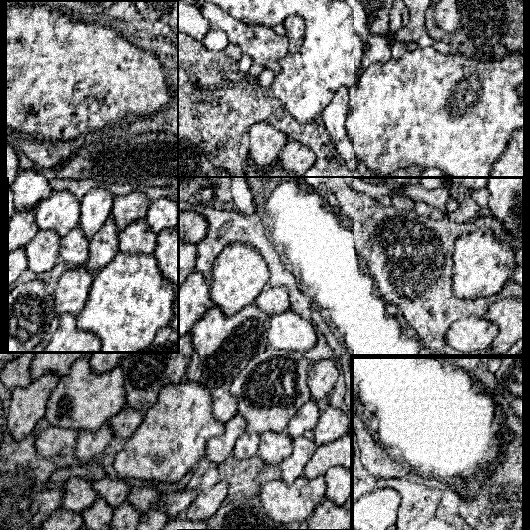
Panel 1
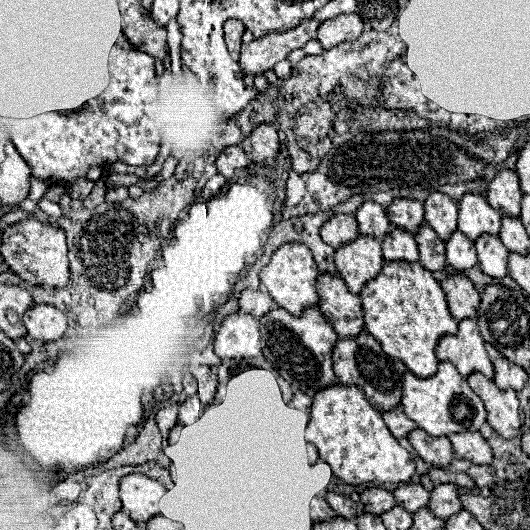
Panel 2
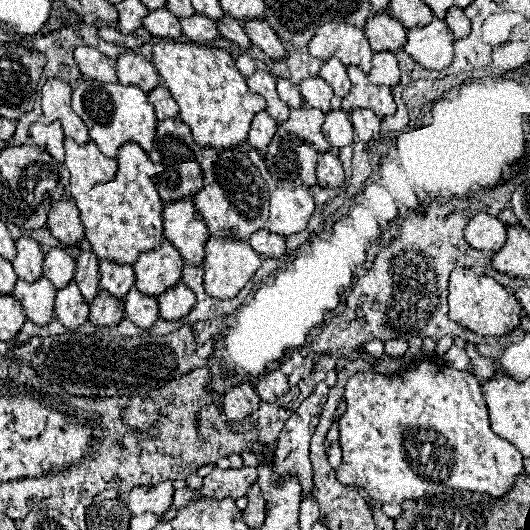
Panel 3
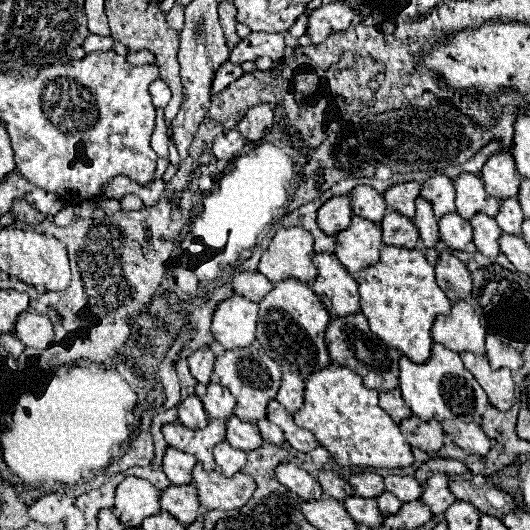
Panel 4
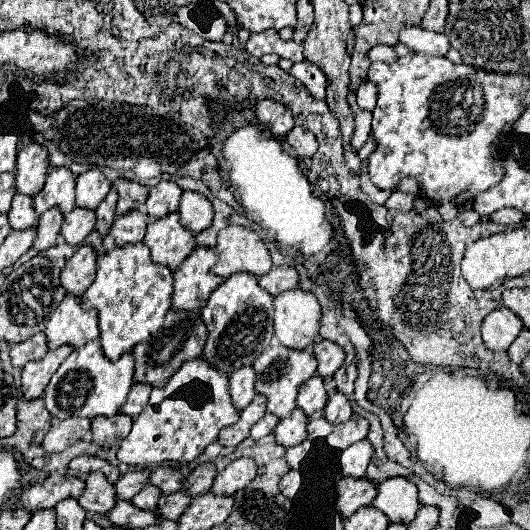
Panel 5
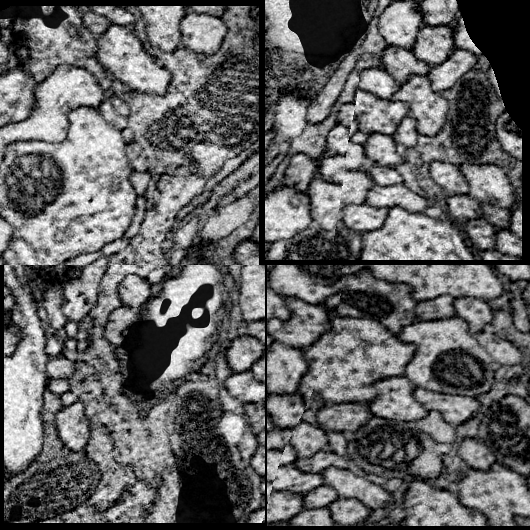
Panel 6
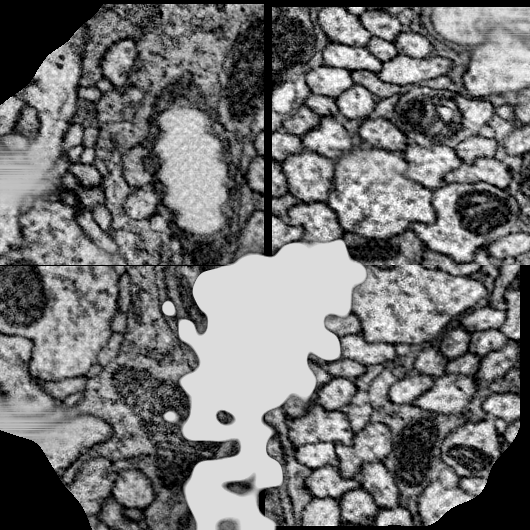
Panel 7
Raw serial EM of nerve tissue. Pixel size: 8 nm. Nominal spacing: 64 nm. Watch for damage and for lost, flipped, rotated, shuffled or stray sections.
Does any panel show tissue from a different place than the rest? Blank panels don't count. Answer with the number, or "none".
none

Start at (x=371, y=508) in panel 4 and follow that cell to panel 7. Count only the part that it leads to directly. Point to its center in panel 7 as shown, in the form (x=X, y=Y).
(x=468, y=365)

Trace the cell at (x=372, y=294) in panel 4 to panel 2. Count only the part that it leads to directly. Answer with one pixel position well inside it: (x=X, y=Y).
(x=403, y=308)

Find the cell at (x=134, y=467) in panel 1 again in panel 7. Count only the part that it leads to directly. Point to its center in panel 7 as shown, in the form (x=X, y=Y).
(x=409, y=304)

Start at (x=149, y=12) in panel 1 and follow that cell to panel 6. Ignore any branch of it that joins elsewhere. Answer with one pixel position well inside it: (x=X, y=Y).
(x=58, y=479)

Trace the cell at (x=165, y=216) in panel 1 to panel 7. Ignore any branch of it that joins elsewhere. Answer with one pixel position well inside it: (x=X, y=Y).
(x=277, y=146)

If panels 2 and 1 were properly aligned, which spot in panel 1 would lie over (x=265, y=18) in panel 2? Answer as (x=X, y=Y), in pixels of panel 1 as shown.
(x=266, y=8)

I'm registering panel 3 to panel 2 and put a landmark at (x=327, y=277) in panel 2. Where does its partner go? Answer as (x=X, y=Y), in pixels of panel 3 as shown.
(x=192, y=253)

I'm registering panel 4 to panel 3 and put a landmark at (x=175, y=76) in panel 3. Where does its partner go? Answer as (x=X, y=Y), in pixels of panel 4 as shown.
(x=388, y=438)

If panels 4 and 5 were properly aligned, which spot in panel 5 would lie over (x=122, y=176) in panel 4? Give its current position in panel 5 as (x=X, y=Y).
(x=407, y=176)

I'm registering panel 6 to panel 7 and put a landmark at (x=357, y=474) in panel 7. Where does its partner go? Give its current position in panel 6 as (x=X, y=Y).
(x=418, y=76)

